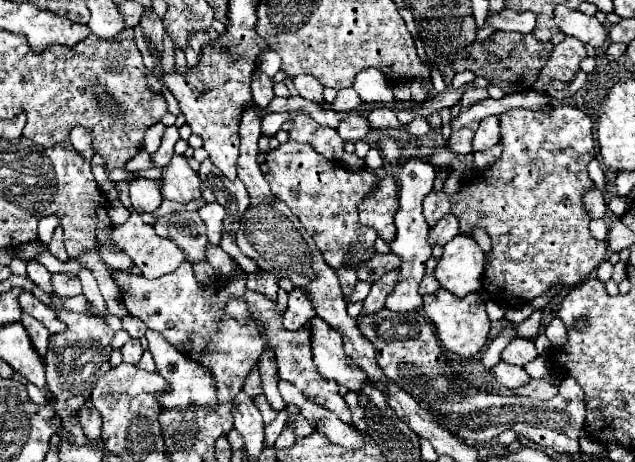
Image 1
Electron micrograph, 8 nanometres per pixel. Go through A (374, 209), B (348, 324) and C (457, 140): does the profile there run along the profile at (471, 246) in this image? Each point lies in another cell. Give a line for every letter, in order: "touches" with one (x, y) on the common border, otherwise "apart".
A: apart
B: apart
C: apart

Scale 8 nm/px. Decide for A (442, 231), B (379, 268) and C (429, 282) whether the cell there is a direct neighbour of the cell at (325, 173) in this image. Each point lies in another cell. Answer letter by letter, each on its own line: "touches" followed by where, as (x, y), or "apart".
A: apart
B: touches (365, 261)
C: apart

